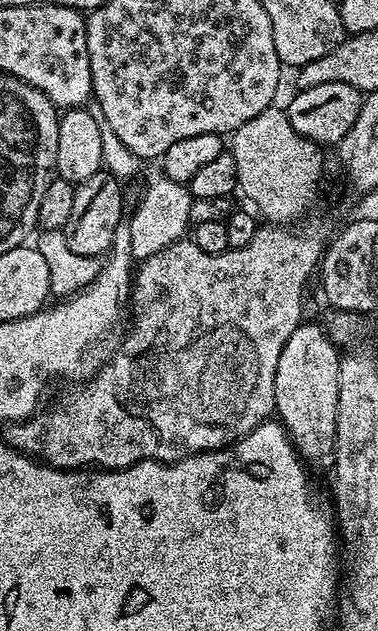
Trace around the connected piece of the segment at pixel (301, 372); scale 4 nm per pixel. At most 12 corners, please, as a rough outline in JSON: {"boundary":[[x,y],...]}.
{"boundary":[[310,321],[285,341],[275,409],[302,460],[335,462],[341,351]]}

